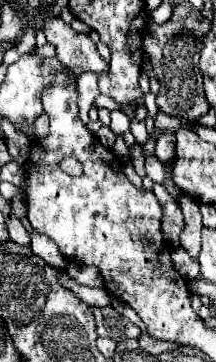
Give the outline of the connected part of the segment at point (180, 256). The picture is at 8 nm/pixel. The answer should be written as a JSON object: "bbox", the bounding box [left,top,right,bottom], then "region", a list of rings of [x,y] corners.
{"bbox":[172,247,200,279],"region":[[[182,247],[178,249],[172,249],[172,263],[174,263],[174,269],[186,277],[186,279],[198,279],[200,277],[200,265],[196,259],[192,259]]]}

